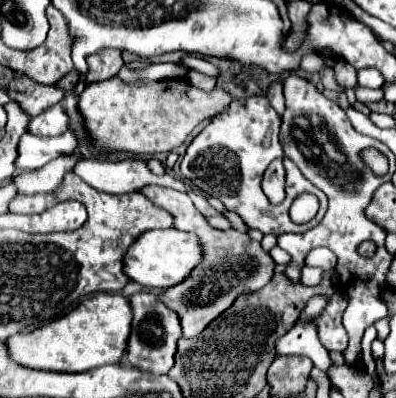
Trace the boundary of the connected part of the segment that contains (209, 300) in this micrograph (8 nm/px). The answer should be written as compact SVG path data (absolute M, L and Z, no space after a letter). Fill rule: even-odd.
M146 185L142 187L140 193L144 193L152 203L158 203L158 207L166 209L174 217L174 229L196 233L202 243L202 263L194 267L194 273L190 273L188 279L184 279L182 283L168 287L160 293L162 303L178 315L184 337L194 337L202 333L204 327L212 319L216 319L220 313L224 313L238 295L258 291L272 279L274 261L262 249L262 245L250 239L250 235L234 229L228 229L228 231L212 229L204 221L204 217L194 209L186 193L178 193L174 189L160 187L160 185Z

